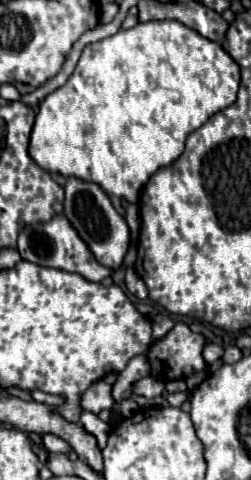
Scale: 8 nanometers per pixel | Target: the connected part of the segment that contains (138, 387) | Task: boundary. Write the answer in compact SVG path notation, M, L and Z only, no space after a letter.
M147 376L147 378L141 378L141 380L133 382L131 392L139 394L139 396L145 396L145 398L155 398L155 396L163 394L163 388L165 388L165 384L161 380Z

